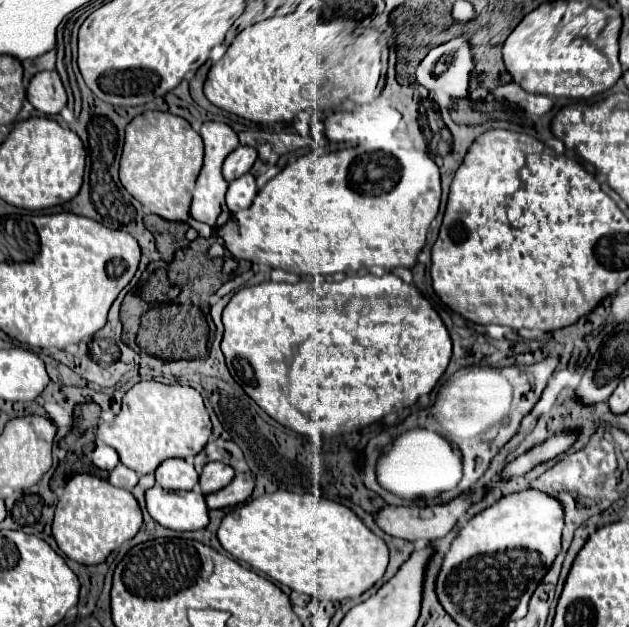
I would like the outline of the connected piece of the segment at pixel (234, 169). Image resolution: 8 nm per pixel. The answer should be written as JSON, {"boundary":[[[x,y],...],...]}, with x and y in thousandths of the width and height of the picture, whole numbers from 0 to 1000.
{"boundary":[[[382,231],[356,257],[356,266],[353,266],[356,285],[359,289],[372,289],[372,285],[385,282],[388,276],[394,276],[401,270],[401,263],[404,263],[407,254],[410,254],[407,238],[394,234],[394,231]]]}

